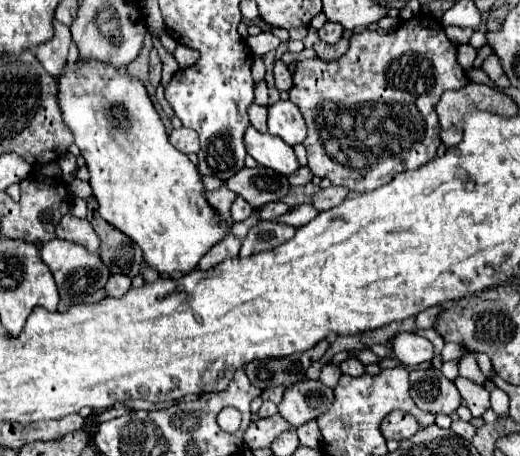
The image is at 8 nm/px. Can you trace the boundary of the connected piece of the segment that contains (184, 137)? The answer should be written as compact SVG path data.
M178 128L170 134L170 142L184 154L192 154L200 150L200 142L198 142L198 134L190 128Z

